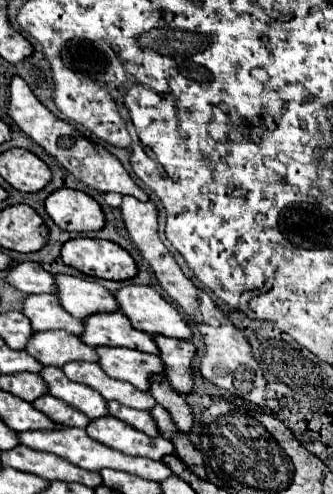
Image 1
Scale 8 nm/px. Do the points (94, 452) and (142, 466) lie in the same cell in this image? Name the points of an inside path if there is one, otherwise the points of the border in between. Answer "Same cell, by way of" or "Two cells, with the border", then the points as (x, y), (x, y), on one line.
Same cell, by way of (118, 460)

